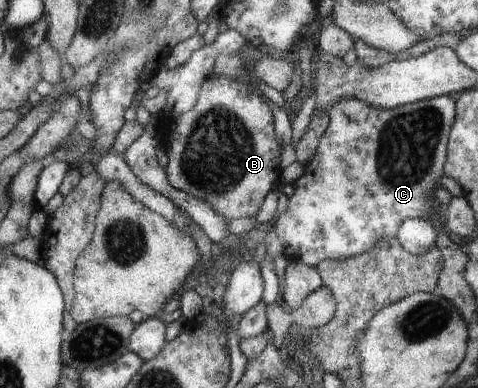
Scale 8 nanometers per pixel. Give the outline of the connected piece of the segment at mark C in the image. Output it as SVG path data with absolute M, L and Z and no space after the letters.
M448 95L433 97L432 99L420 100L408 105L394 107L394 109L380 109L366 105L366 103L354 98L339 100L328 110L327 129L323 133L322 139L319 140L319 145L315 149L315 155L307 162L303 168L303 173L300 177L293 181L293 195L289 198L287 210L278 217L274 225L275 233L283 246L284 251L289 258L295 261L300 261L308 267L315 267L320 261L344 261L349 257L366 253L376 245L376 241L386 239L386 237L395 237L398 225L405 219L421 219L427 221L427 218L432 213L435 207L433 199L434 189L436 189L438 179L443 174L442 167L446 155L447 137L450 131L455 114L455 101L450 99Z

